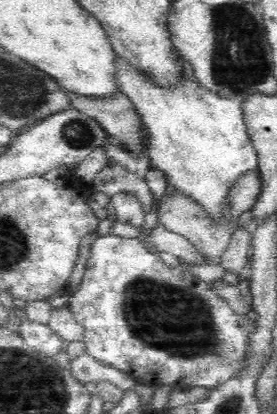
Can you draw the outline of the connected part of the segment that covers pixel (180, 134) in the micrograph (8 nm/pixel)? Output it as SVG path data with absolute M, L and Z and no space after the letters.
M118 56L120 92L124 93L140 113L147 134L149 134L149 150L144 152L150 157L152 168L164 172L167 183L173 186L174 192L182 191L202 203L210 211L212 217L225 219L221 213L225 209L225 196L230 187L243 174L257 170L258 155L253 146L246 121L244 120L240 98L222 98L214 91L208 90L197 80L185 80L178 88L159 88L148 83L148 79L140 71L126 65L126 61Z

